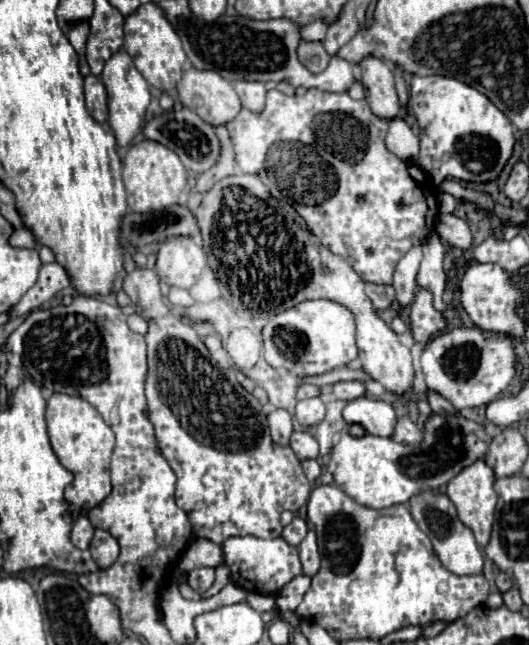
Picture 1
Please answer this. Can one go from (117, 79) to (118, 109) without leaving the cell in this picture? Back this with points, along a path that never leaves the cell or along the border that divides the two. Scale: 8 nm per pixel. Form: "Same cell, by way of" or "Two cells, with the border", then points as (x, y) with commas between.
Same cell, by way of (119, 95)

